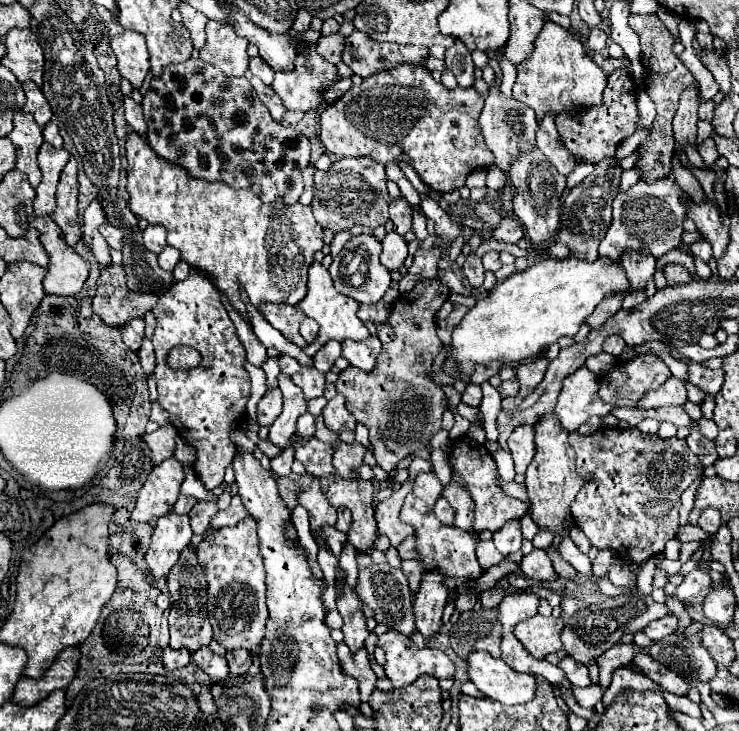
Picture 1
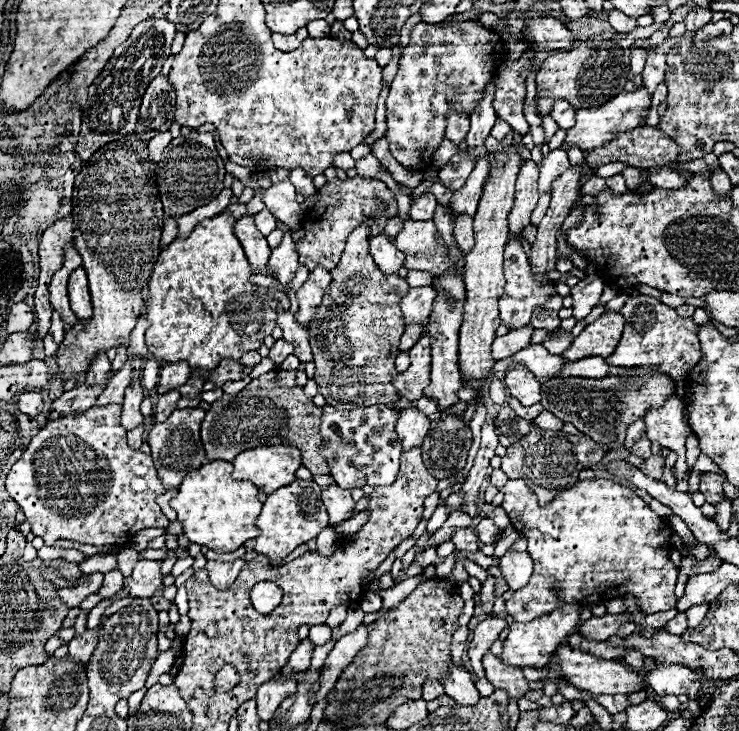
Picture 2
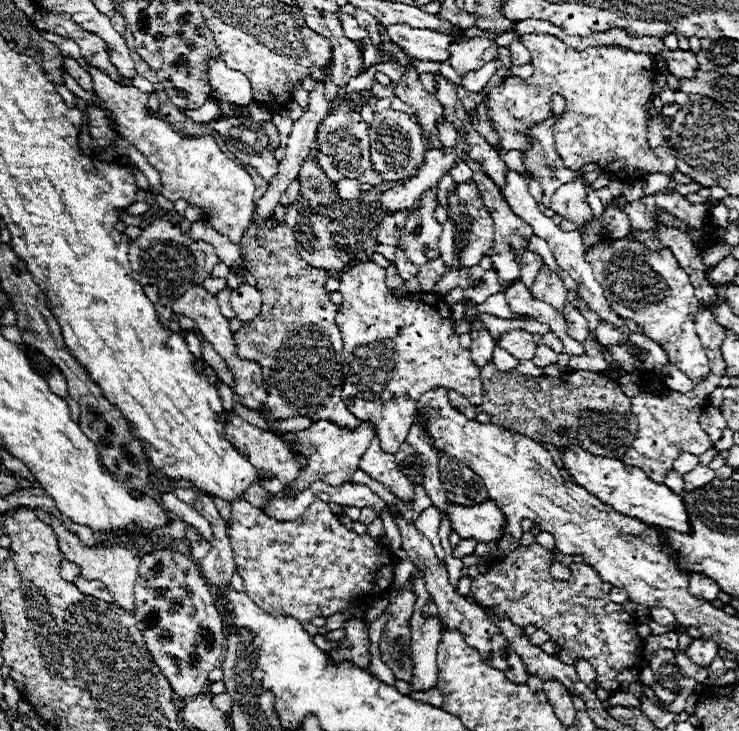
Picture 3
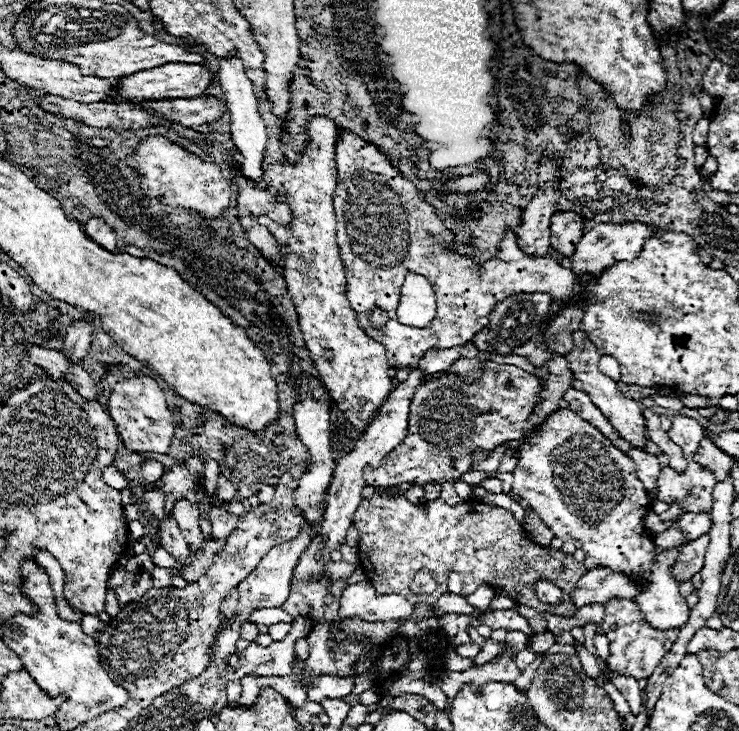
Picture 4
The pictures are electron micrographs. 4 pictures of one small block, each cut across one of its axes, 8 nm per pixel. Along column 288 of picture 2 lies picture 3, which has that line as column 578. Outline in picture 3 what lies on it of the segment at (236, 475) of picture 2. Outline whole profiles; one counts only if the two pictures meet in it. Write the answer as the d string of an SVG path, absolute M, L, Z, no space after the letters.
M570 446L568 452L560 454L568 472L572 474L572 480L576 480L580 486L586 486L592 494L598 494L602 502L610 502L616 510L622 510L622 514L630 514L632 518L642 518L642 522L650 522L660 528L676 530L680 534L690 534L690 518L686 512L686 504L682 494L672 492L666 484L658 484L650 480L640 468L628 466L616 458L606 456L594 456L580 446Z

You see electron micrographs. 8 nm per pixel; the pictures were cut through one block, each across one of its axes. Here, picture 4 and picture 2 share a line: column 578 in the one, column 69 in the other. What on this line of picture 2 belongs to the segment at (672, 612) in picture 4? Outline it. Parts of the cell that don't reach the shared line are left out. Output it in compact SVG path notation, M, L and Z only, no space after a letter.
M94 406L82 416L68 416L48 422L28 444L22 458L12 466L6 478L6 490L26 514L32 532L42 536L48 546L58 540L82 542L92 546L130 546L132 538L144 528L166 528L170 522L160 512L156 498L164 494L164 486L156 476L152 456L132 450L126 444L126 430L120 424L122 406Z

